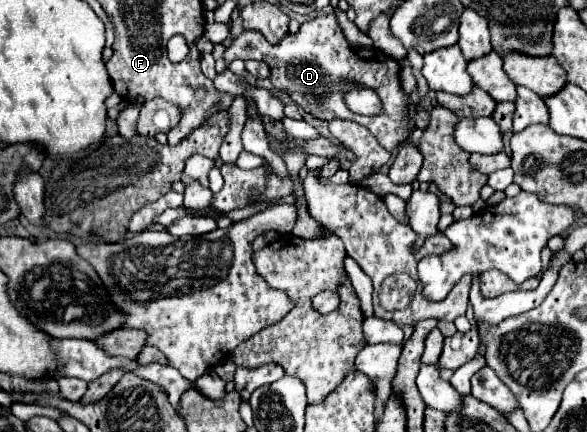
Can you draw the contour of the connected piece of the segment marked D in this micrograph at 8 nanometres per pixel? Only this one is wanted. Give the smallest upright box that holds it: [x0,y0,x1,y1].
[224,16,406,152]

